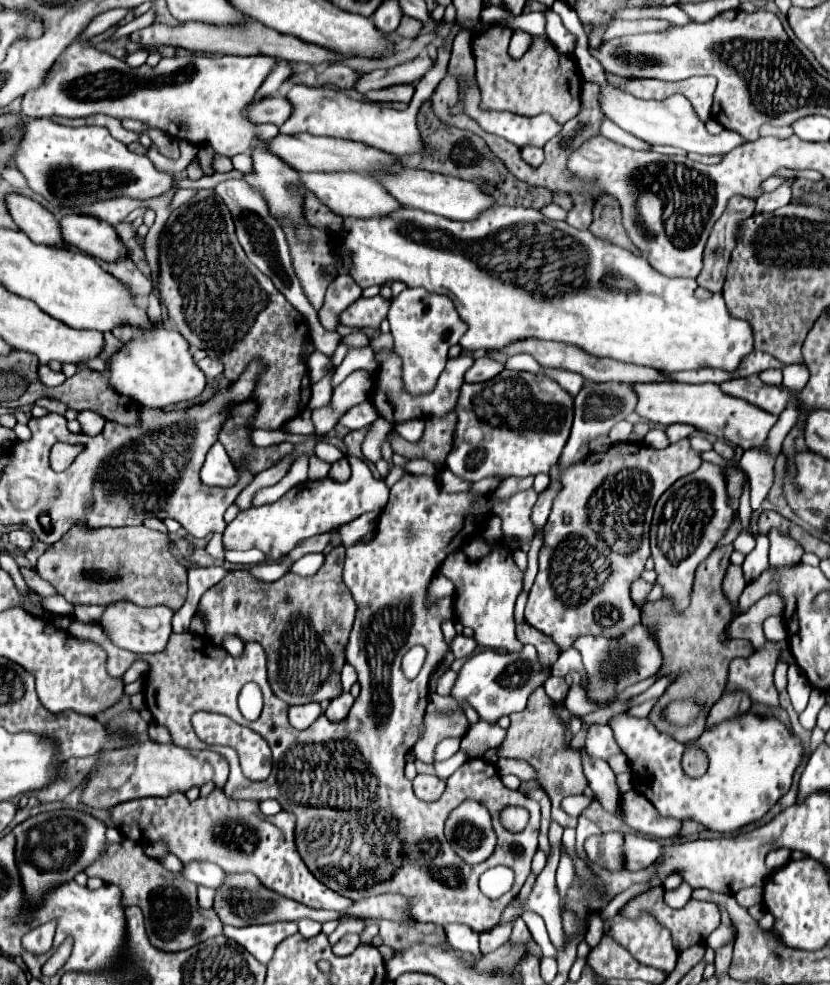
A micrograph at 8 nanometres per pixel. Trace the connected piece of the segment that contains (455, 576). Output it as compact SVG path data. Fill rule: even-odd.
M502 543L492 545L492 553L484 559L470 563L462 551L454 551L446 557L440 569L442 575L454 581L454 619L464 627L474 631L474 639L478 645L506 651L520 651L522 643L514 633L514 605L522 591L522 571L512 559L512 551Z

